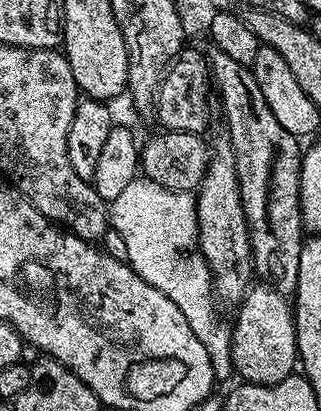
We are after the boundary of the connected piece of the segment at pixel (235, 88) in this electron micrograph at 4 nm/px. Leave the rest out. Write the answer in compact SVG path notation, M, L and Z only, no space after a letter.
M213 48L207 54L215 90L221 93L221 102L225 105L225 122L229 125L227 137L233 145L235 168L239 180L239 192L243 200L243 212L249 225L249 239L253 253L253 269L256 277L266 286L273 286L280 294L296 295L299 280L299 256L303 245L303 223L301 221L301 159L303 146L300 146L298 135L287 132L279 120L275 120L271 108L267 108L267 100L263 100L263 92L259 92L259 84L255 84L252 69L239 60L231 60L227 52Z

